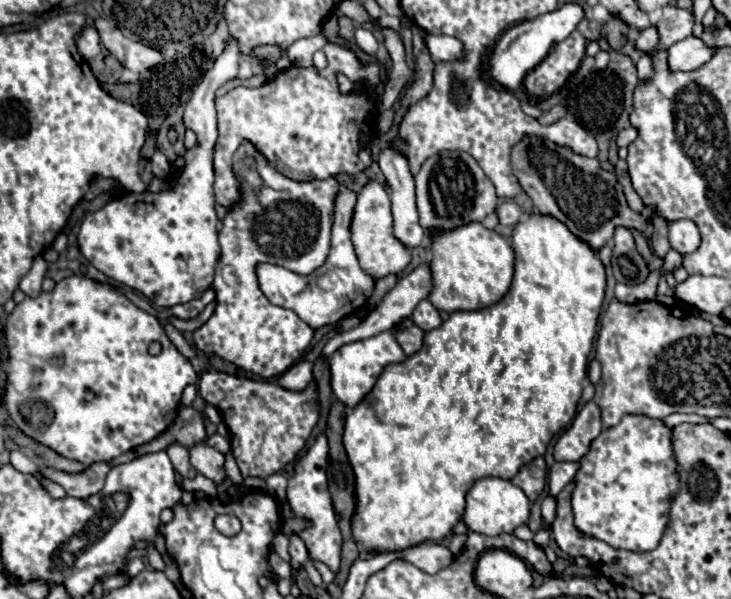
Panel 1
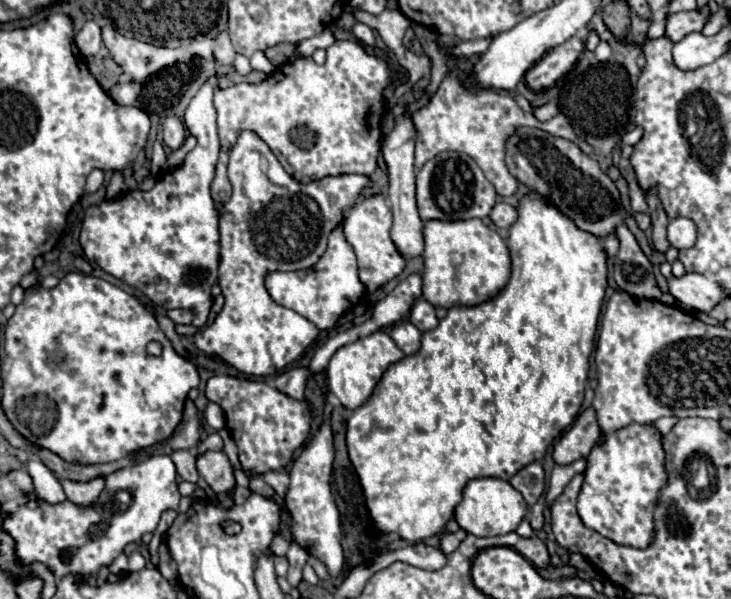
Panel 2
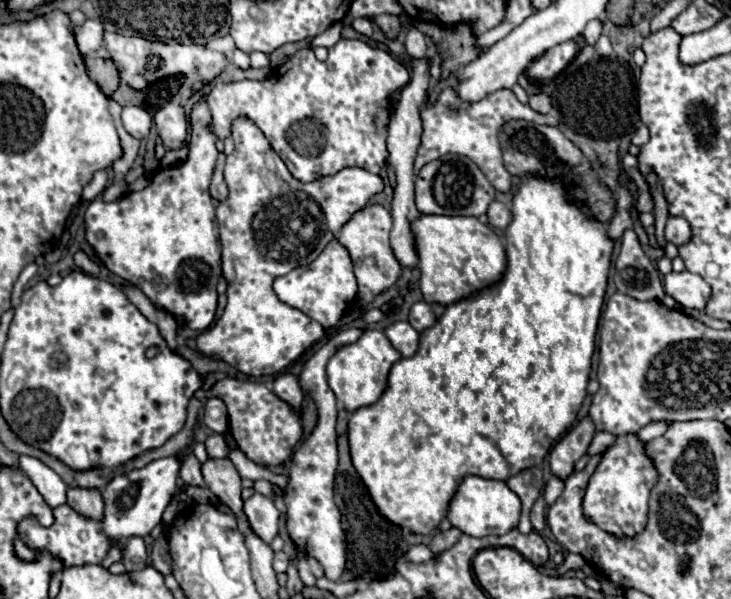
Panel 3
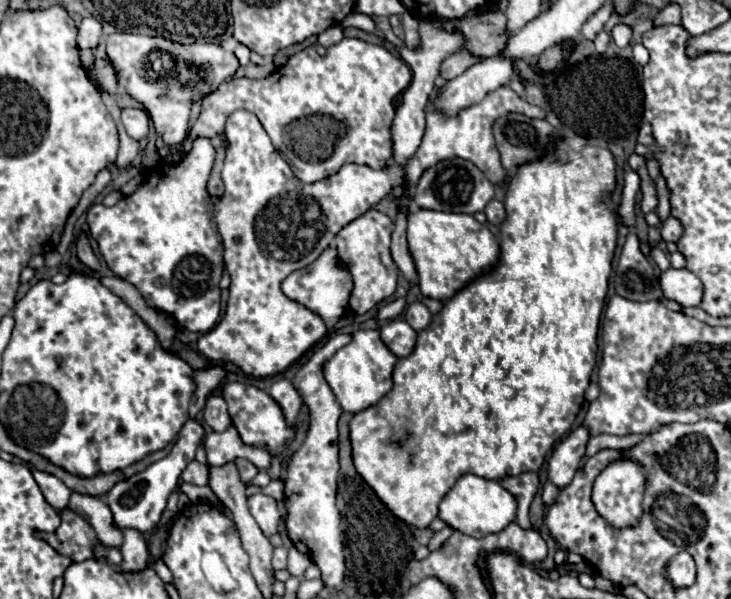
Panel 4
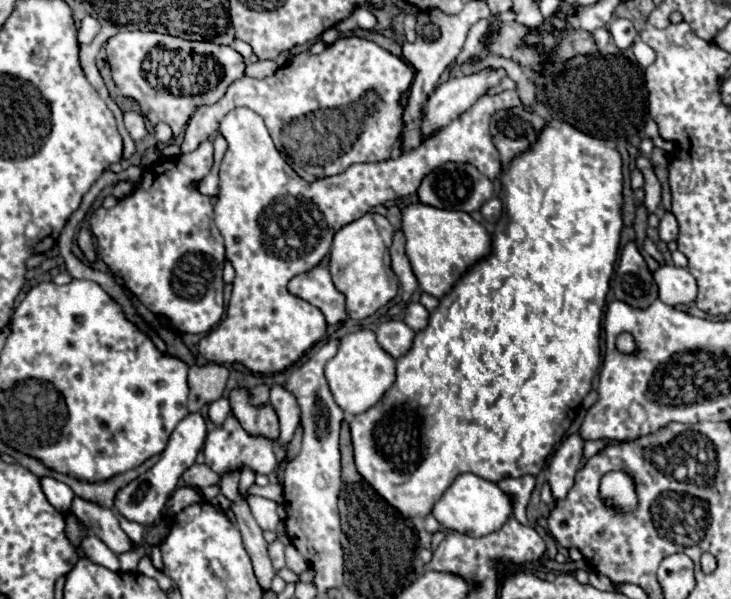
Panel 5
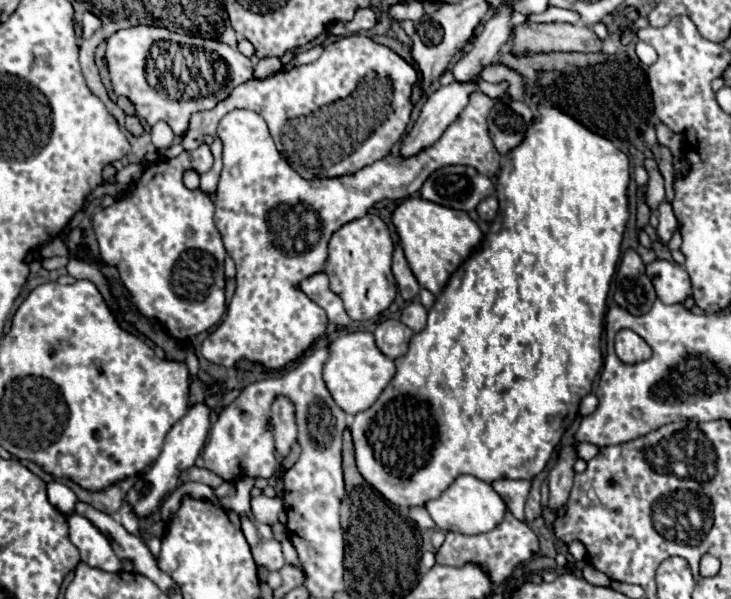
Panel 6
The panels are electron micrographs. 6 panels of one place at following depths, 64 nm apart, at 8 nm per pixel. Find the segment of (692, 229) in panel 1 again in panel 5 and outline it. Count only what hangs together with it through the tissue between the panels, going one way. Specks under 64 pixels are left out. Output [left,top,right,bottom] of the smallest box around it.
[658,212,678,242]

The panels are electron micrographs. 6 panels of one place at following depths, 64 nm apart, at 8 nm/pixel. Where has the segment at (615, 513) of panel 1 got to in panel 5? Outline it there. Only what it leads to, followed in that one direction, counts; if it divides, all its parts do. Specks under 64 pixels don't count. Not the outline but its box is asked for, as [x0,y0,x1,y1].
[600,472,636,508]

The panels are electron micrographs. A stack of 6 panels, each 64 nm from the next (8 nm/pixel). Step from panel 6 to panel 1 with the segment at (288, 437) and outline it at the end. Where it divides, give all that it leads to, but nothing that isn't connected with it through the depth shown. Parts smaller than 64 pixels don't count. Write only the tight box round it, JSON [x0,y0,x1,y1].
[278,362,312,392]

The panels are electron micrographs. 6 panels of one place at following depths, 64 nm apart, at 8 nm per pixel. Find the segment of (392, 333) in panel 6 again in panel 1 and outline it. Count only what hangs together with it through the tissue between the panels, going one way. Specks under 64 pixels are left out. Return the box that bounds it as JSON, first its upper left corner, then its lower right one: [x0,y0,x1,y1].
[394,326,424,356]

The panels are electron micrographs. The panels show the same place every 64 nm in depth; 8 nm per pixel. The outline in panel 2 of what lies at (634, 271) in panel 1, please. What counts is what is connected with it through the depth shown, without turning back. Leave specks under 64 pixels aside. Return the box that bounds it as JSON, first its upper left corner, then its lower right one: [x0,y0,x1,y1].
[614,224,662,300]

